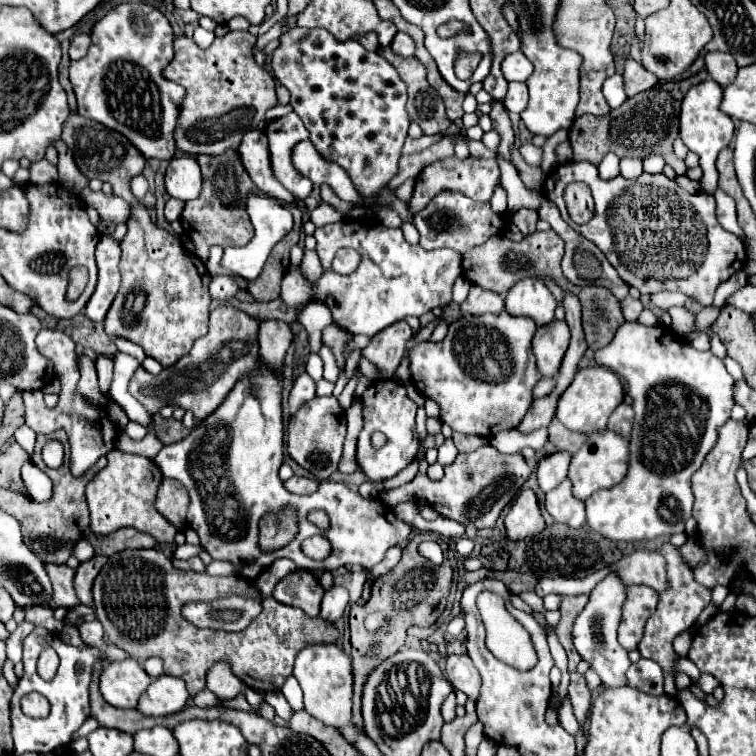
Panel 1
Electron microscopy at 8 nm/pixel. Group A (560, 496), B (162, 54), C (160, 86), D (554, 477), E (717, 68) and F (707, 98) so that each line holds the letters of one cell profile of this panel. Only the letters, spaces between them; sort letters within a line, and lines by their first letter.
A
B C
D
E
F

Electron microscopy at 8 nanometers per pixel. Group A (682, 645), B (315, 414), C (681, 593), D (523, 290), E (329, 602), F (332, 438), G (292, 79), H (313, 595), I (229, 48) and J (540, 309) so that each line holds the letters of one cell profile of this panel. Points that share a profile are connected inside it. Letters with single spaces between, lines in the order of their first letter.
A
B F
C
D J
E
G
H
I

